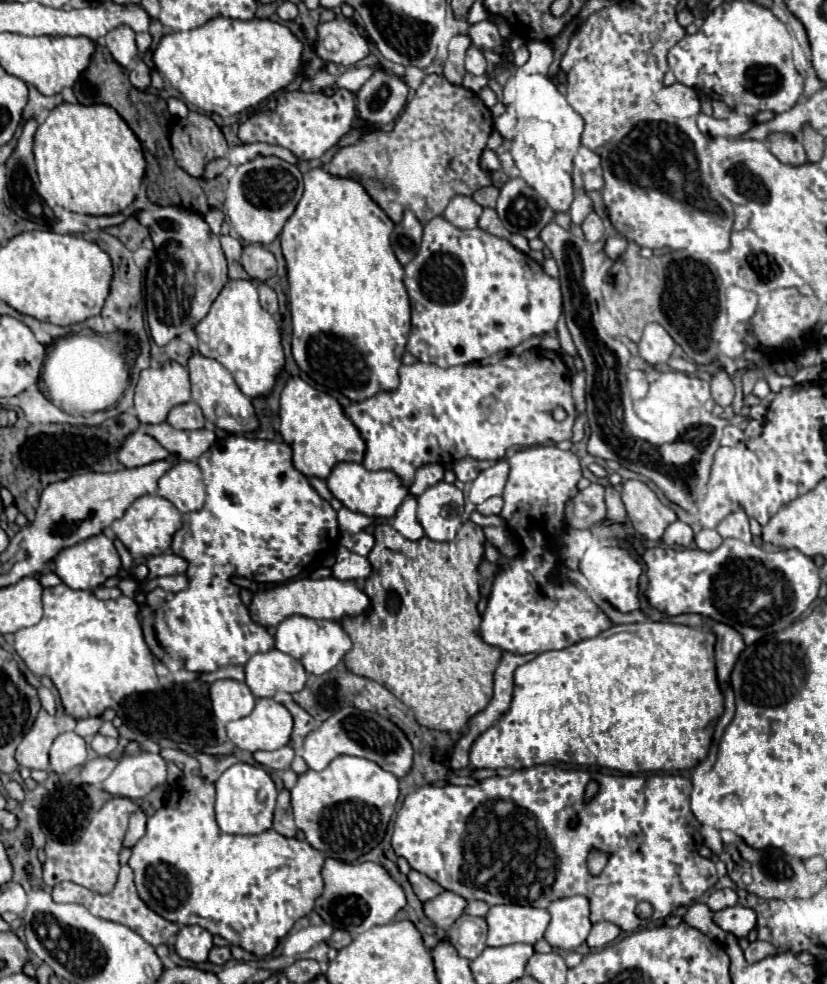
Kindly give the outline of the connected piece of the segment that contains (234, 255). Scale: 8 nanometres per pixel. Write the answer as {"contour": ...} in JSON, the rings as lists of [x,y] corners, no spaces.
{"contour":[[[220,236],[220,242],[222,242],[222,248],[224,248],[224,252],[226,252],[226,258],[228,258],[228,262],[236,262],[238,258],[240,258],[240,254],[242,254],[242,244],[240,244],[240,240],[236,240],[236,238],[232,238],[232,236]]]}

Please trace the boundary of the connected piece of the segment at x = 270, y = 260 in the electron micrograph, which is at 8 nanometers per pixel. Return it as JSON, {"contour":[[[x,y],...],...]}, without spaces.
{"contour":[[[248,244],[240,258],[240,264],[252,280],[264,282],[276,274],[276,258],[262,244]]]}

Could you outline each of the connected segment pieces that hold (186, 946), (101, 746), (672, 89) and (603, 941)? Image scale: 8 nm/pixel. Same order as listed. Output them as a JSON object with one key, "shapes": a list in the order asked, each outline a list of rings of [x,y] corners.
{"shapes":[[[[184,926],[176,934],[176,952],[180,958],[190,960],[194,964],[206,962],[208,952],[212,950],[212,934],[208,934],[200,926]]],[[[96,734],[94,740],[92,740],[92,748],[96,750],[98,756],[108,756],[110,752],[114,752],[116,746],[118,746],[118,740],[106,738],[106,736],[100,736],[100,734]]],[[[672,84],[656,94],[658,106],[674,118],[696,118],[700,114],[700,100],[696,92],[682,84]]],[[[598,922],[598,924],[592,926],[592,932],[590,932],[586,944],[590,948],[604,948],[606,944],[614,942],[620,934],[622,934],[622,930],[616,924],[612,924],[612,922]]]]}

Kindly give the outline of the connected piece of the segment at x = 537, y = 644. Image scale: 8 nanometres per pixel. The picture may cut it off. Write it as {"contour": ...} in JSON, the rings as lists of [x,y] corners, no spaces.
{"contour":[[[532,446],[514,452],[508,458],[510,478],[504,488],[502,516],[514,530],[514,538],[522,542],[522,556],[506,558],[494,546],[486,544],[486,558],[502,566],[494,580],[486,612],[482,614],[480,636],[486,644],[498,646],[514,654],[540,654],[562,650],[580,640],[594,638],[608,630],[612,622],[604,612],[574,584],[552,584],[550,572],[560,566],[558,536],[564,532],[564,504],[576,494],[576,484],[582,478],[582,468],[572,452],[562,452],[556,446]]]}

